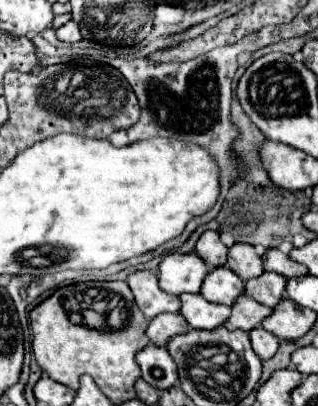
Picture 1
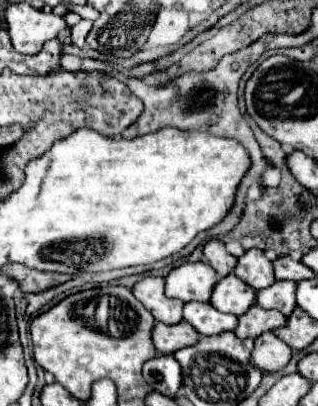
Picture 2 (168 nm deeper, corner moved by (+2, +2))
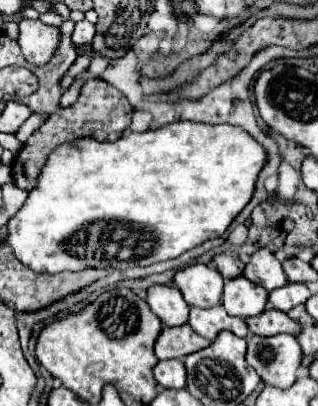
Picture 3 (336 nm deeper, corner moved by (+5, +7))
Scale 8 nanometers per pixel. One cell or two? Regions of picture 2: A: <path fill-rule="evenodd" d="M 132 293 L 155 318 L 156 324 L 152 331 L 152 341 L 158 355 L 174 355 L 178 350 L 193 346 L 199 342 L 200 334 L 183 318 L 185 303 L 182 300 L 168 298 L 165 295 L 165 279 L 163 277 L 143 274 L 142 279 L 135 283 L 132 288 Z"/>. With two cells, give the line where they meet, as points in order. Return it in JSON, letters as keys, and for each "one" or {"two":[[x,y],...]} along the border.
{"A":{"two":[[183,319],[171,325],[161,321],[156,322]]}}

